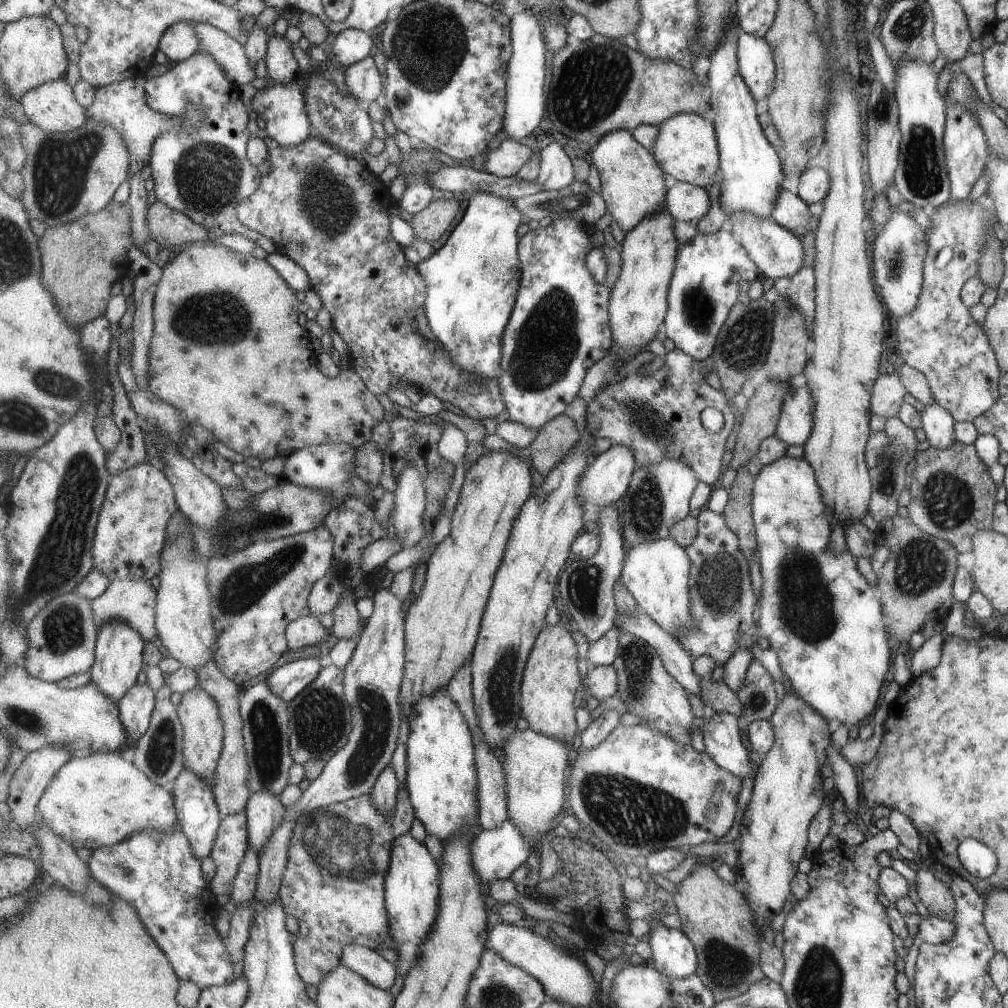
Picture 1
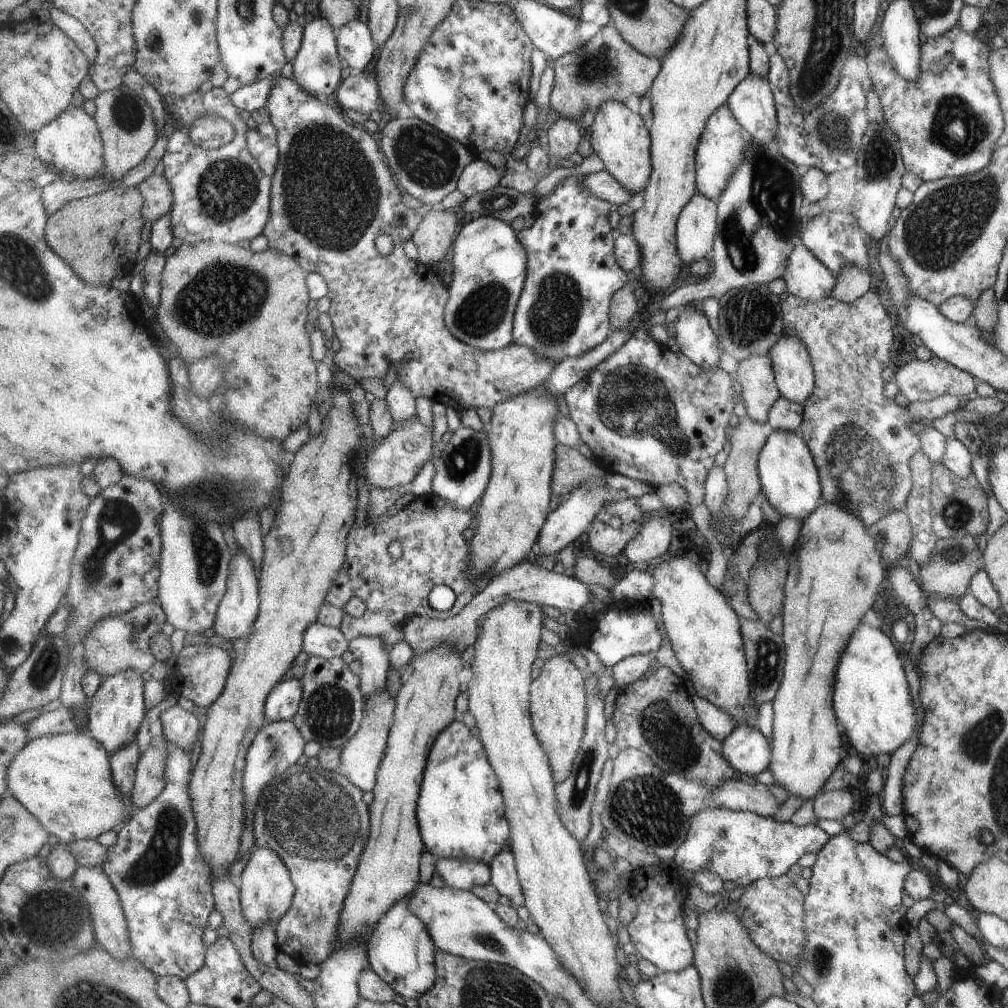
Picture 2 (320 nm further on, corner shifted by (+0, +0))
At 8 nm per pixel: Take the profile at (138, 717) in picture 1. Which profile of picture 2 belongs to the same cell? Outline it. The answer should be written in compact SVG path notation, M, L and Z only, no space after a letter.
M133 739L131 743L111 755L115 784L122 793L131 795L136 786L138 764L142 757L139 744Z

